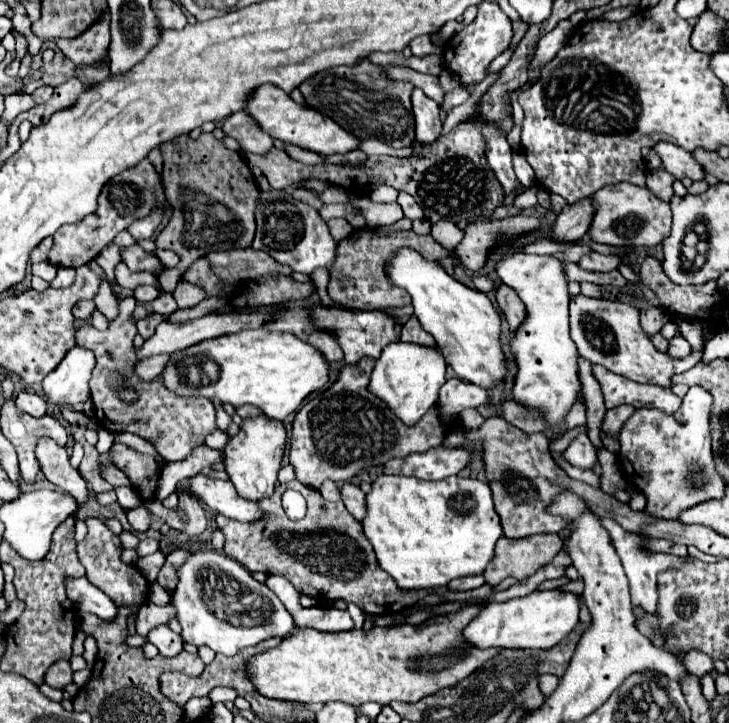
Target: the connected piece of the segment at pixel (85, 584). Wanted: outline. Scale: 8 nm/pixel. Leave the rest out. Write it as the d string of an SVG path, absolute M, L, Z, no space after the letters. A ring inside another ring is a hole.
M86 578L70 580L66 586L68 586L70 600L72 600L82 612L96 614L96 616L98 616L100 620L104 620L104 622L116 620L116 614L118 614L116 604L114 604L100 588L94 588L94 584L90 584Z

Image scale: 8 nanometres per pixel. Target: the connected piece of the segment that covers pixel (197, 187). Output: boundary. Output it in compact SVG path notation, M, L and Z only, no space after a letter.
M206 134L206 140L204 136L198 140L178 136L174 142L162 144L160 152L164 156L162 184L174 212L168 226L156 238L156 246L170 248L180 256L180 272L210 252L252 246L258 186L242 154L228 150L224 144L220 146L214 134Z

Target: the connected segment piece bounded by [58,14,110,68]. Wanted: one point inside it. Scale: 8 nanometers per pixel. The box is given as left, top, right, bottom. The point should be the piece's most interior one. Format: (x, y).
(90, 49)

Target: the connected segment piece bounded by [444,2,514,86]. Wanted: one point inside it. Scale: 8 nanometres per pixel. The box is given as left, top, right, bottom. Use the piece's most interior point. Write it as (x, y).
(468, 55)

